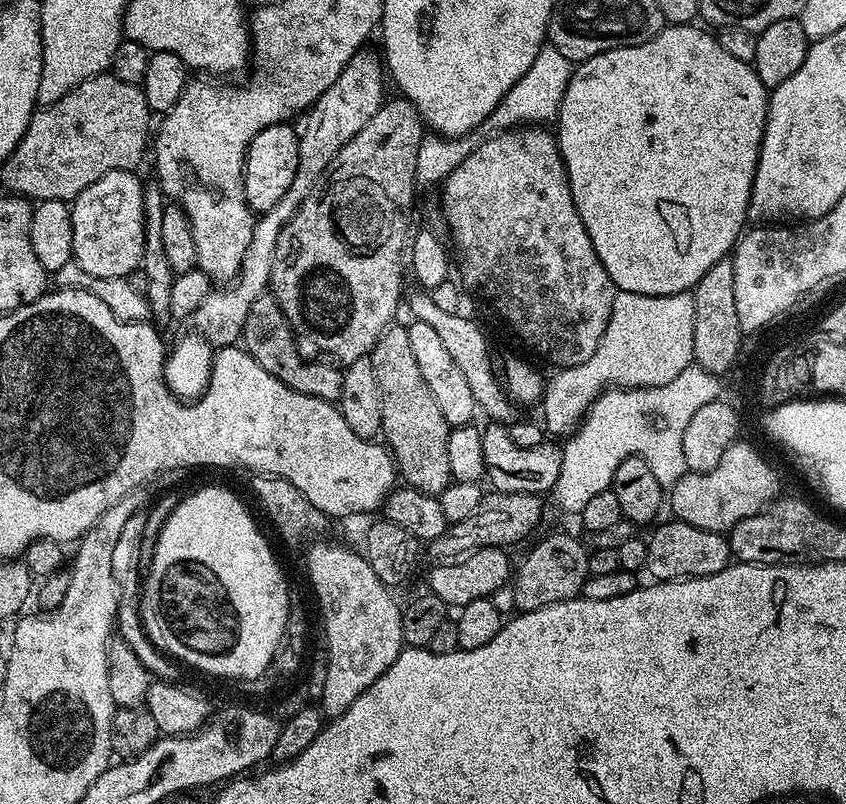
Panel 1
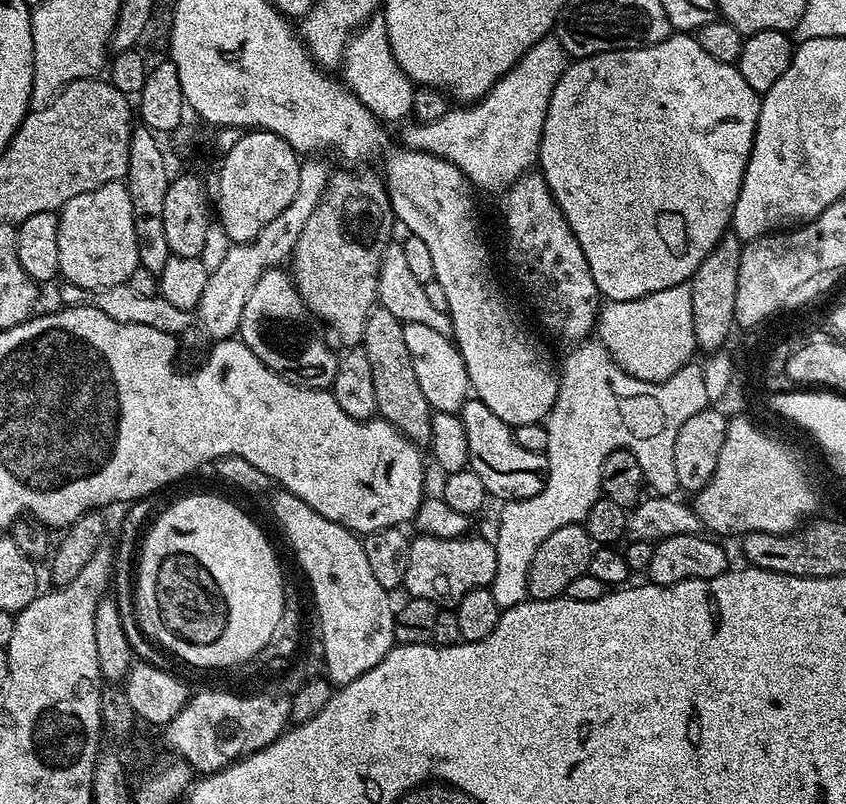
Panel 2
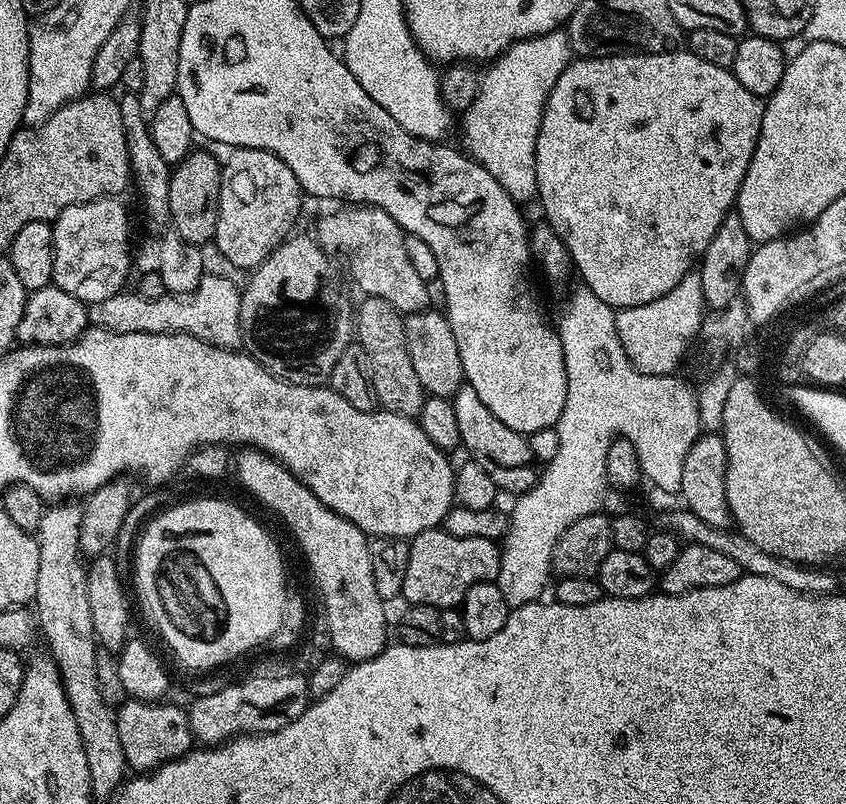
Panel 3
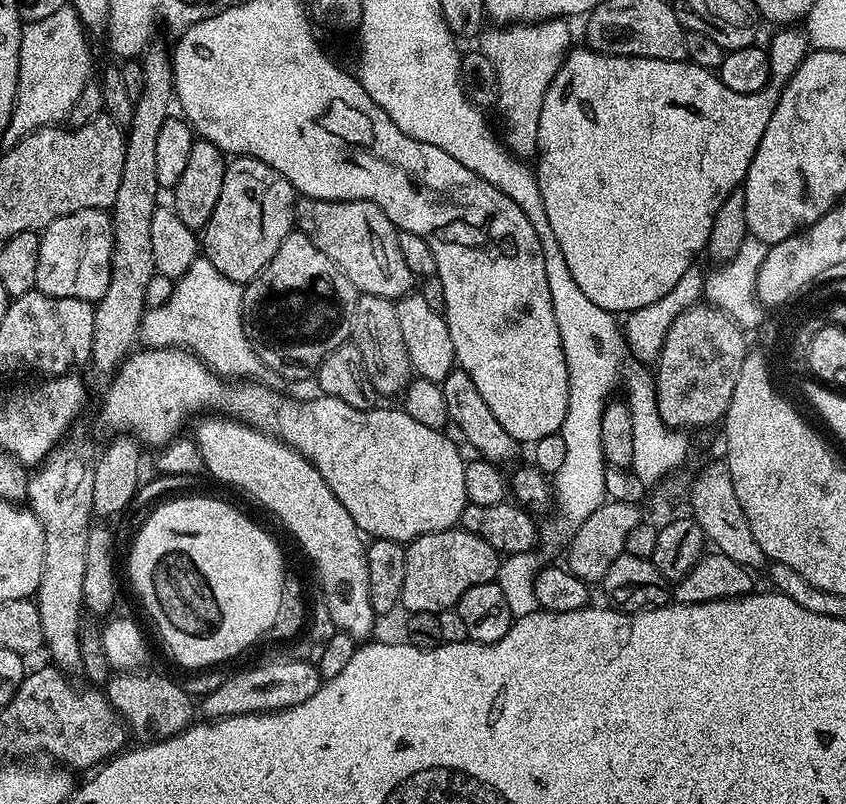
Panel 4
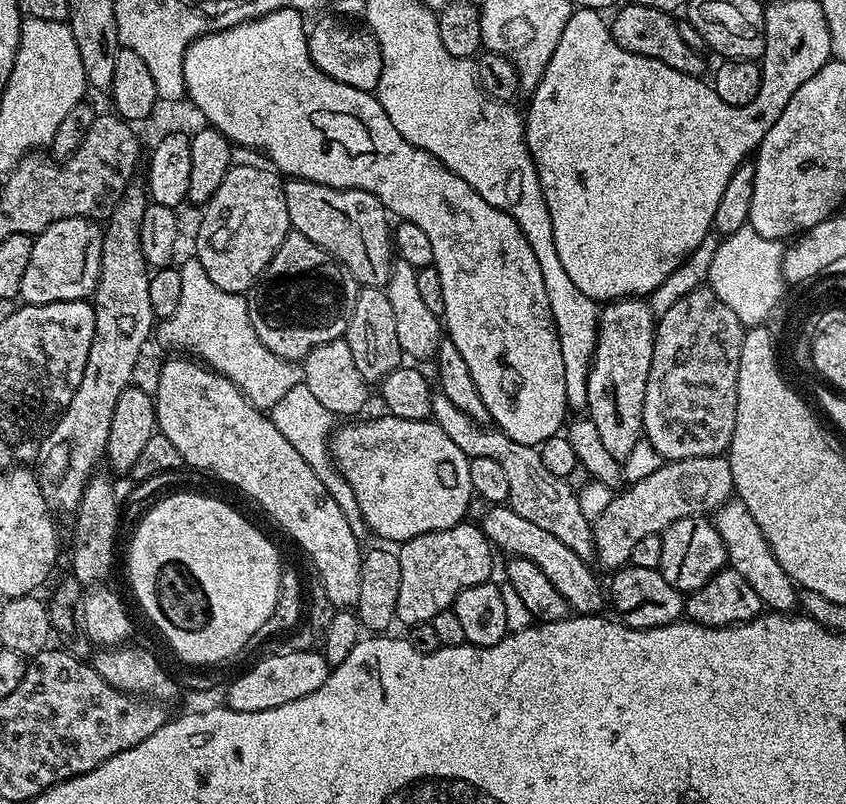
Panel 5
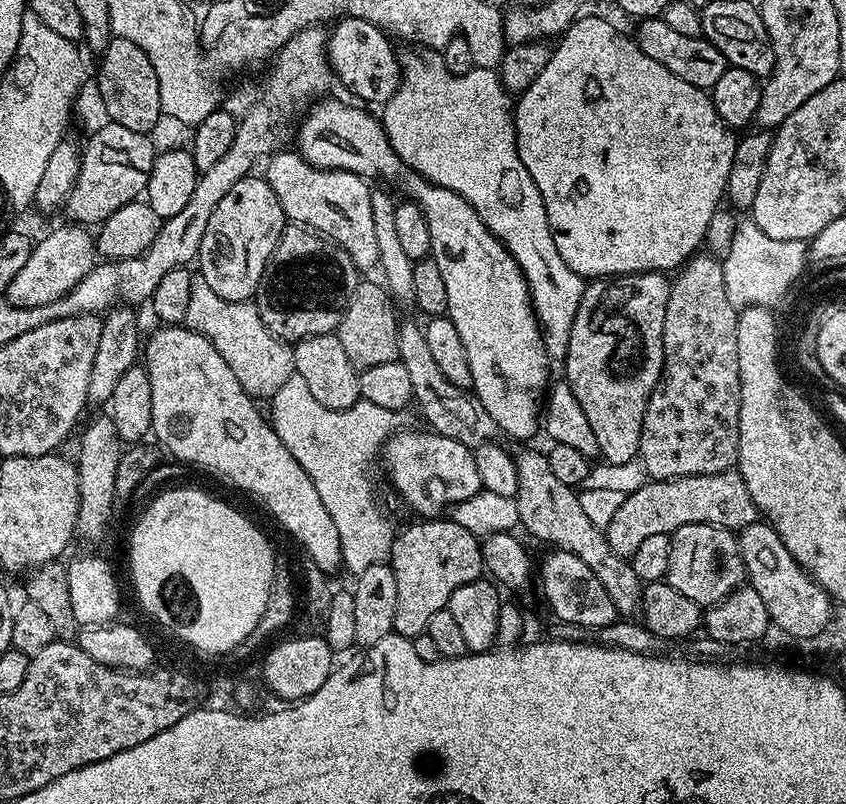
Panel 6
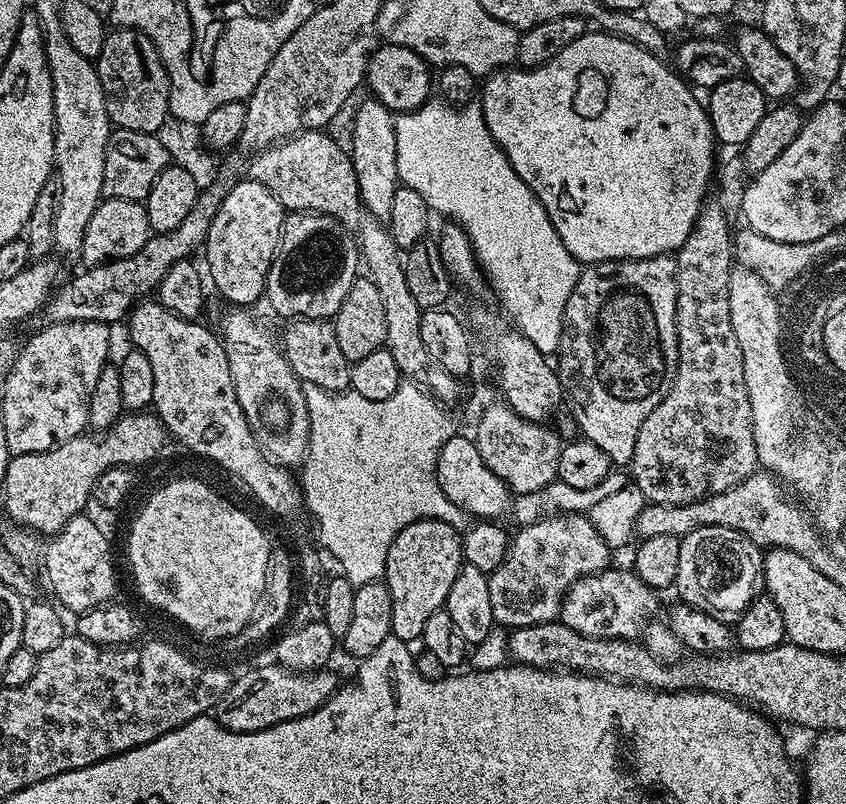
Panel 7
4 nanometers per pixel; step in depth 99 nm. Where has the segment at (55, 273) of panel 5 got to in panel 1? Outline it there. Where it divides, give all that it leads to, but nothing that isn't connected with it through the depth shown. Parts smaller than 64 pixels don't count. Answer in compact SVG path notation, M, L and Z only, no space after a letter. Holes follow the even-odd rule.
M135 171L107 172L71 201L74 226L72 259L94 278L127 278L140 267L144 253L144 190Z

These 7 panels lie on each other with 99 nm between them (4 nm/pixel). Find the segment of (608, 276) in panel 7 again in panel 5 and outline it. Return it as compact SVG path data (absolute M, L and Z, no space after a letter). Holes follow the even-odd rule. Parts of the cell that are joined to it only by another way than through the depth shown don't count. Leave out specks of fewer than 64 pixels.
M625 298L605 303L598 312L596 349L588 369L587 415L598 426L606 451L624 462L642 439L642 406L650 362L654 358L656 321L651 303L644 298Z

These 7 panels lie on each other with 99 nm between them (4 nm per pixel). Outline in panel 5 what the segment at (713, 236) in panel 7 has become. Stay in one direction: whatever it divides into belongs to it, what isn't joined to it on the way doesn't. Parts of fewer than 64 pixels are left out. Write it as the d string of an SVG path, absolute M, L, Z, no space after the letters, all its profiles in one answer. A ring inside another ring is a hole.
M709 286L695 288L686 294L686 298L678 298L670 310L659 313L642 422L643 439L658 450L661 461L723 456L727 453L734 438L734 422L738 418L738 370L745 331L746 327L738 320L738 315Z

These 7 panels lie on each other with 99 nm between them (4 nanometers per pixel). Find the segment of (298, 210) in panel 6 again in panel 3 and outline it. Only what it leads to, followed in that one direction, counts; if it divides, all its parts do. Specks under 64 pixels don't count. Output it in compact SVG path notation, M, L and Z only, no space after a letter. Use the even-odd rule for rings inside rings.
M340 206L337 212L328 212L316 224L314 239L325 252L335 254L341 252L348 259L348 272L352 275L352 280L361 288L364 296L377 296L390 306L394 306L402 314L410 312L423 312L429 307L428 302L428 281L418 278L414 266L410 266L410 257L406 254L406 235L403 228L390 218L380 208L375 206Z

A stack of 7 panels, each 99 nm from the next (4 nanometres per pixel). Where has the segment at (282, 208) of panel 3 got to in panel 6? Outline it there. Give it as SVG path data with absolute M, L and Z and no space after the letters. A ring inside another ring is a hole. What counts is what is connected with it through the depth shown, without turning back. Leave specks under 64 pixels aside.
M249 174L242 177L223 196L222 202L214 206L214 214L210 214L210 222L206 222L206 234L202 234L202 246L198 257L198 275L208 283L210 290L218 294L218 298L226 298L230 302L251 301L255 297L264 277L266 266L274 254L274 246L278 246L278 238L282 234L286 217L278 198L274 198L274 190L270 190L267 179Z

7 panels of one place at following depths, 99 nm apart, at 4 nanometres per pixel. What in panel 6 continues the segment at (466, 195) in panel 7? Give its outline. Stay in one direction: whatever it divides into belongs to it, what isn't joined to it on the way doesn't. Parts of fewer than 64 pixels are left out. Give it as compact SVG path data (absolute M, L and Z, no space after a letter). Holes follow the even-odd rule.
M416 51L420 52L408 52L399 57L402 73L400 85L382 105L384 133L388 135L388 141L400 160L430 183L454 190L466 198L470 206L474 206L478 218L486 222L488 229L511 252L528 283L532 309L536 311L542 325L544 349L549 357L563 358L570 342L574 314L582 302L586 280L570 270L566 262L562 262L562 254L558 254L558 246L554 246L554 234L550 230L542 194L538 186L534 186L530 170L526 170L526 166L522 166L522 158L518 158L513 97L505 92L499 75L491 68L475 67L466 74L455 76L446 70L439 51Z

